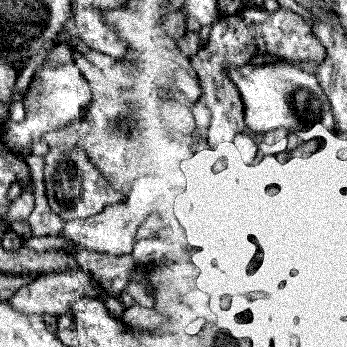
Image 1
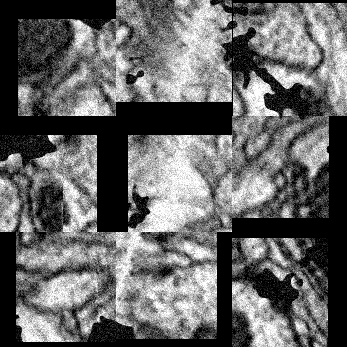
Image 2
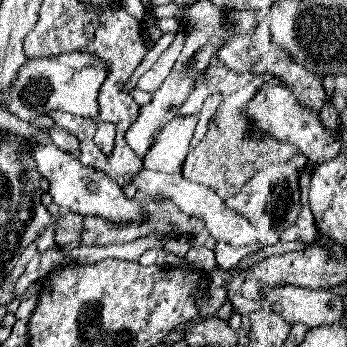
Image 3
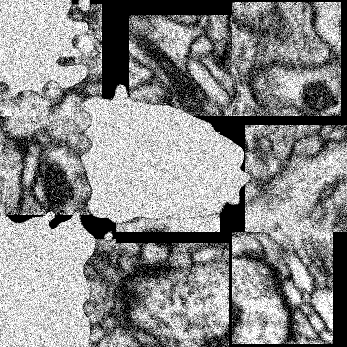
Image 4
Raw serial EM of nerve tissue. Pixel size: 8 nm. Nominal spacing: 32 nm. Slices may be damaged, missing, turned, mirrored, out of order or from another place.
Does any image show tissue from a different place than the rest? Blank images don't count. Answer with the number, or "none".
none

